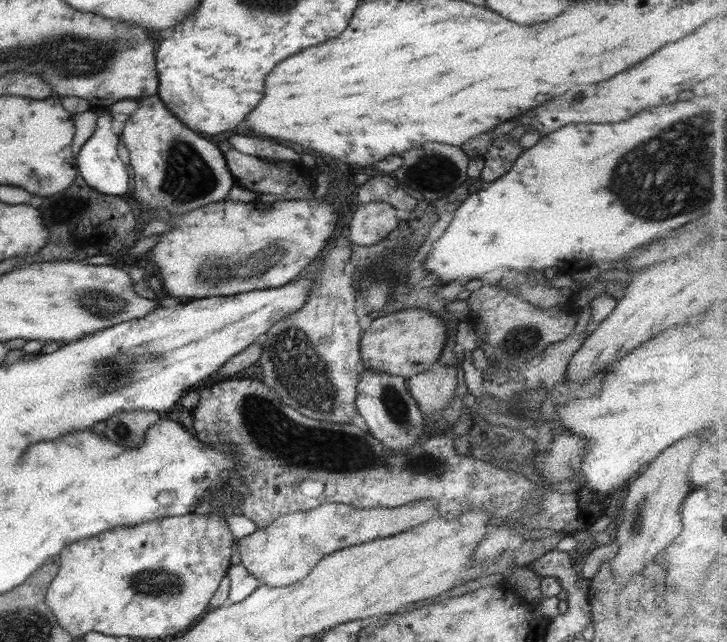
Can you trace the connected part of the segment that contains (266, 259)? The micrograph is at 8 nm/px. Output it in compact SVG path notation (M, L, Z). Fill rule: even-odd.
M313 196L302 200L263 203L255 199L248 204L226 198L186 213L171 215L172 231L161 236L148 252L148 262L162 278L163 290L176 298L210 298L234 296L243 292L278 288L296 280L312 264L337 226L337 207L328 199L318 202Z

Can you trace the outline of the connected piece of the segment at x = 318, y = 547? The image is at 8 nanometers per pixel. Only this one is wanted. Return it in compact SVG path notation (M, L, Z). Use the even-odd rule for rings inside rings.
M428 499L414 500L398 508L370 509L330 502L307 511L286 513L274 520L269 527L257 529L250 536L236 541L246 571L258 580L259 585L279 588L296 585L310 574L324 556L336 550L406 532L436 518L438 514L436 504Z

